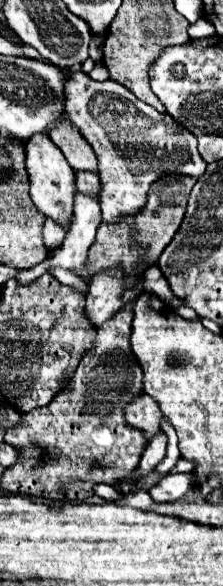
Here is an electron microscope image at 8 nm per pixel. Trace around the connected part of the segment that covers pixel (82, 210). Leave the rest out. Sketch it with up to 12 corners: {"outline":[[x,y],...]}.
{"outline":[[75,191],[73,223],[47,261],[21,271],[33,281],[59,265],[85,269],[87,251],[101,223],[97,195]]}

